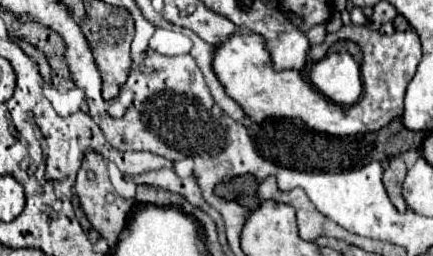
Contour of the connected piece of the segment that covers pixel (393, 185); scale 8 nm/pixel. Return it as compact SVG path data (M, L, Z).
M392 157L388 169L384 171L384 179L382 181L384 181L384 187L386 187L386 193L388 193L390 201L394 203L394 207L400 213L406 211L406 201L402 197L402 181L404 181L404 175L406 175L406 163L400 157Z

